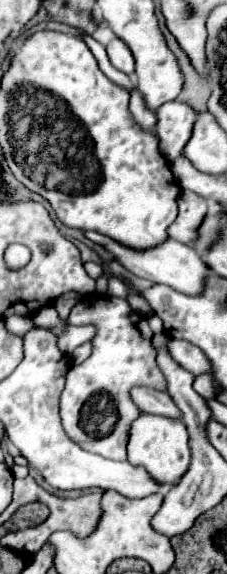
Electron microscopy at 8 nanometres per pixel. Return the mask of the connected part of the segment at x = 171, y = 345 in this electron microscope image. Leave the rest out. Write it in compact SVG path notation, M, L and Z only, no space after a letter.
M169 338L165 348L175 362L179 362L183 368L189 368L189 372L193 372L195 376L199 376L203 372L211 372L211 364L209 364L207 356L195 344L187 344L185 340Z

